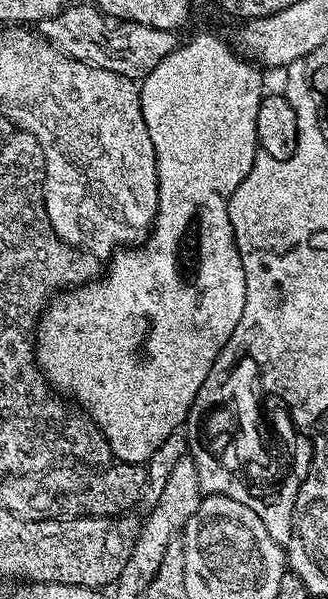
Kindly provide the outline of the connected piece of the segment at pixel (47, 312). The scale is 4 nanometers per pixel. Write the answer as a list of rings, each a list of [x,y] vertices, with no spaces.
[[[199,33],[196,37],[191,37],[188,41],[184,40],[169,55],[165,55],[165,59],[161,59],[161,63],[157,63],[157,67],[153,67],[153,71],[142,78],[141,88],[139,90],[139,98],[141,99],[141,107],[145,115],[145,127],[149,127],[149,139],[153,139],[153,151],[157,159],[157,199],[159,206],[155,212],[155,224],[142,245],[138,247],[124,247],[110,258],[109,264],[106,266],[105,272],[98,279],[88,281],[86,285],[77,285],[73,289],[59,291],[54,294],[47,302],[37,324],[37,332],[34,334],[34,358],[39,363],[39,370],[47,379],[47,384],[52,389],[58,391],[64,398],[70,399],[78,405],[82,412],[91,418],[91,422],[105,435],[105,439],[111,448],[112,458],[116,462],[126,463],[129,465],[143,465],[153,455],[153,451],[157,451],[157,447],[161,447],[161,443],[165,443],[165,439],[169,439],[169,435],[173,435],[180,428],[186,417],[189,417],[191,408],[193,407],[193,399],[197,399],[197,391],[201,391],[201,383],[205,383],[205,379],[209,375],[209,371],[213,367],[213,363],[217,359],[217,355],[225,343],[233,335],[233,331],[237,327],[237,323],[241,323],[241,311],[245,311],[245,267],[241,267],[241,255],[237,251],[237,243],[235,242],[235,232],[233,231],[233,223],[229,223],[229,207],[227,199],[233,195],[233,191],[237,191],[237,187],[241,187],[241,179],[245,179],[245,175],[249,175],[249,167],[253,167],[253,159],[257,152],[259,140],[257,139],[257,107],[263,102],[265,90],[263,90],[263,77],[258,73],[260,70],[256,68],[250,60],[244,59],[230,44],[226,45],[221,38],[215,33]]]

